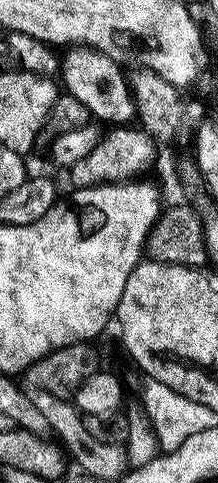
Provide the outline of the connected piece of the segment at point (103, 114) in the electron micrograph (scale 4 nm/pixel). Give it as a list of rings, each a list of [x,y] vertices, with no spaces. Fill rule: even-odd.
[[[72,46],[68,55],[63,59],[63,70],[61,73],[61,83],[65,86],[66,94],[77,97],[85,109],[100,124],[107,125],[127,125],[132,122],[131,118],[136,118],[137,108],[135,97],[131,94],[131,85],[128,76],[123,76],[120,64],[109,58],[105,53],[92,51],[90,47]]]

